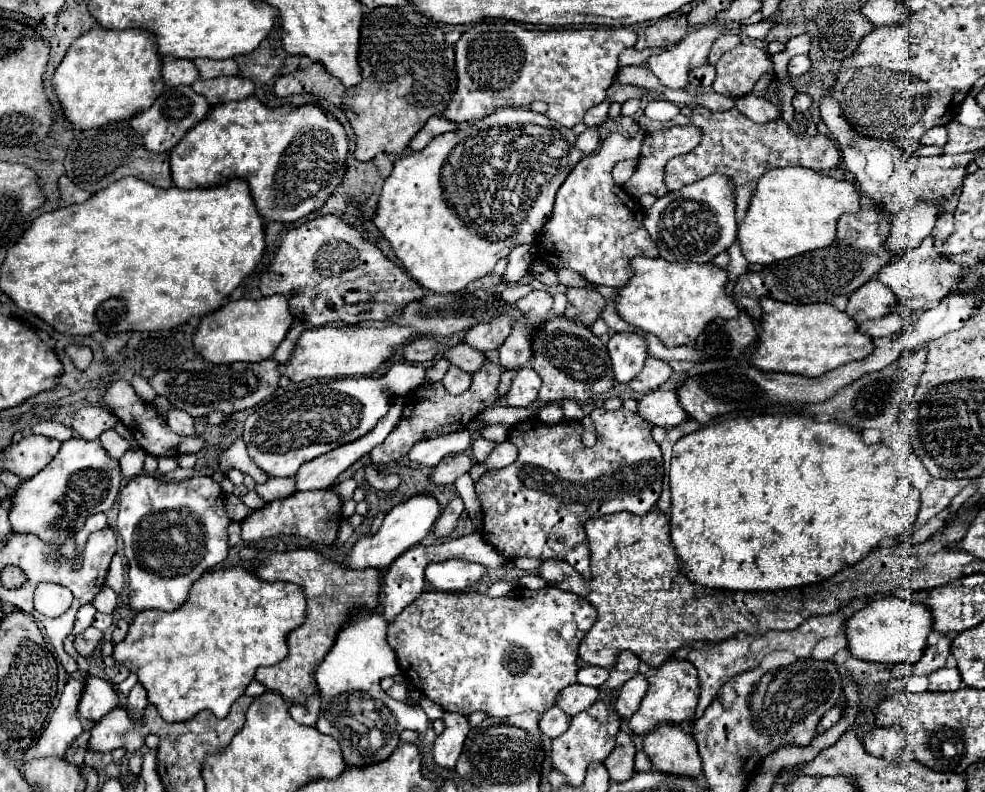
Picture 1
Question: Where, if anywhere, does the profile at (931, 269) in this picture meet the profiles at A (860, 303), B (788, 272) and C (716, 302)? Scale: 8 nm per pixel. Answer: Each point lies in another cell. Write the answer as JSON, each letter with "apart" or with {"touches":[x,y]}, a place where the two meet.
{"A":{"touches":[888,288]},"B":{"touches":[884,266]},"C":"apart"}

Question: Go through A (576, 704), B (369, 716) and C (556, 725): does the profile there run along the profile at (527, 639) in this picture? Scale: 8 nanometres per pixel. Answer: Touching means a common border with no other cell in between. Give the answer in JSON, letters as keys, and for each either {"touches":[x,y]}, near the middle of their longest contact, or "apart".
{"A":{"touches":[562,689]},"B":{"touches":[392,649]},"C":{"touches":[548,709]}}

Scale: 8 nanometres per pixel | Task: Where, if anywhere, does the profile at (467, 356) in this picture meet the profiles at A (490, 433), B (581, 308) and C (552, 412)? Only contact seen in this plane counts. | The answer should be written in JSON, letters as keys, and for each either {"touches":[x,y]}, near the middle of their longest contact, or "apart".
{"A":"apart","B":"apart","C":"apart"}

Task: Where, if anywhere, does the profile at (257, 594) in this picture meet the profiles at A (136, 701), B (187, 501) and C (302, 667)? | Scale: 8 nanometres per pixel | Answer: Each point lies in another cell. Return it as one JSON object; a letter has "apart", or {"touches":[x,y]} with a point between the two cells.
{"A":{"touches":[145,689]},"B":{"touches":[181,604]},"C":{"touches":[291,630]}}

